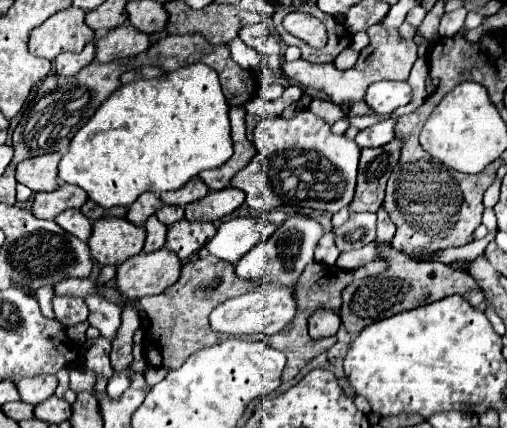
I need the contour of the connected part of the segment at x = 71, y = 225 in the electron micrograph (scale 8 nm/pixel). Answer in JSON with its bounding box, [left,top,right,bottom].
[55,208,91,240]

